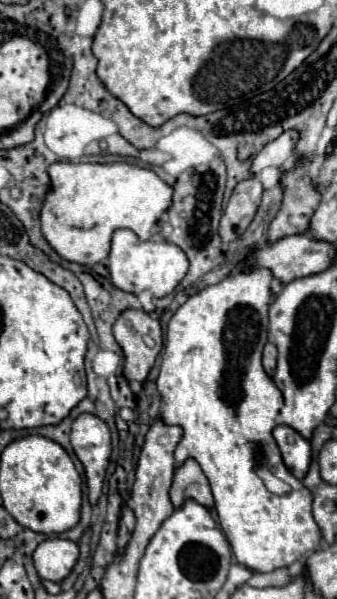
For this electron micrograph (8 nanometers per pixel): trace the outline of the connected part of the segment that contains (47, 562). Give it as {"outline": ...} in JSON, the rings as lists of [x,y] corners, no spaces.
{"outline":[[[47,538],[33,554],[35,568],[43,580],[61,582],[79,558],[79,546],[67,538]]]}

